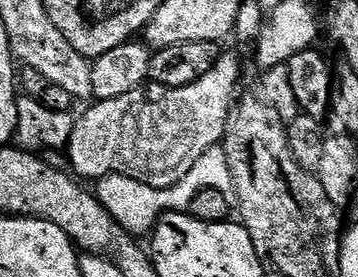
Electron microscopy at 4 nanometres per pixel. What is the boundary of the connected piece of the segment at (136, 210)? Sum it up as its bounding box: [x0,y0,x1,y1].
[93,144,239,239]

